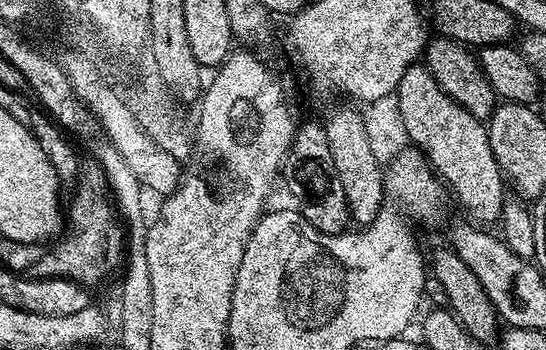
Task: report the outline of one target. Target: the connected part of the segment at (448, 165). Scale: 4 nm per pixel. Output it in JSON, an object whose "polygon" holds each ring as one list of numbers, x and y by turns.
{"polygon":[[420,62,402,74,394,99,402,122,405,123,408,140,428,159,432,171,447,189,456,194,461,206,469,212,467,215,477,225,495,225,500,219,506,199,506,181,500,175,494,150,490,150,485,121,474,118,470,110,446,95,438,86,434,74,430,74,428,68]]}

